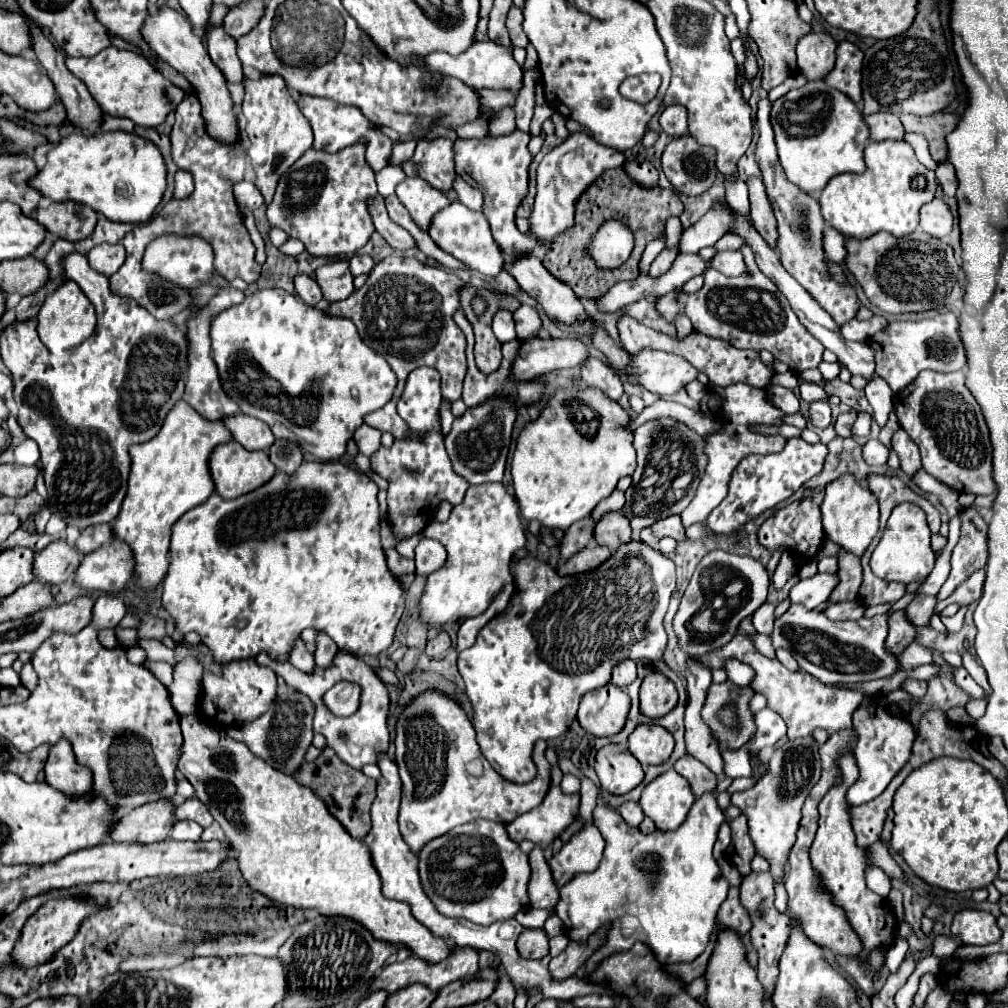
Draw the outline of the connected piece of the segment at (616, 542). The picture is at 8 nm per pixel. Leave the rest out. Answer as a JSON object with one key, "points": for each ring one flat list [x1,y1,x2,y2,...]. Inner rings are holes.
{"points":[[606,512,594,528,596,542,600,546,612,548,612,550,616,550,620,544,628,542,630,536,632,536,632,530,630,530,628,518,622,512]]}

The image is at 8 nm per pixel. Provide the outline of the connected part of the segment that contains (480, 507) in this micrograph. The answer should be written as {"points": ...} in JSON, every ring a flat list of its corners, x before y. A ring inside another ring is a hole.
{"points":[[502,482,470,486,462,504,452,508,446,522,432,522,424,536,442,542,448,560,428,576,426,590,420,598,422,622,442,626,458,620,468,620,482,614,492,596,510,580,508,562,516,550,526,546,526,530,520,522,520,508]]}

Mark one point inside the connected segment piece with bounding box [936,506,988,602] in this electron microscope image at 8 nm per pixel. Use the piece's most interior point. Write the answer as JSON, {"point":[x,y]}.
{"point":[971,553]}

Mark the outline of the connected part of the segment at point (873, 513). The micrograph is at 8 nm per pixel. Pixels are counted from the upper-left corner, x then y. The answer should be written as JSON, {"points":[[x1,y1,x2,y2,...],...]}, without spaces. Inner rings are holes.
{"points":[[840,476,826,488,826,496,822,502,822,526,824,538,838,544,844,552,852,552,862,556,870,546,872,538,878,532,878,500,868,488,860,486,854,476]]}

